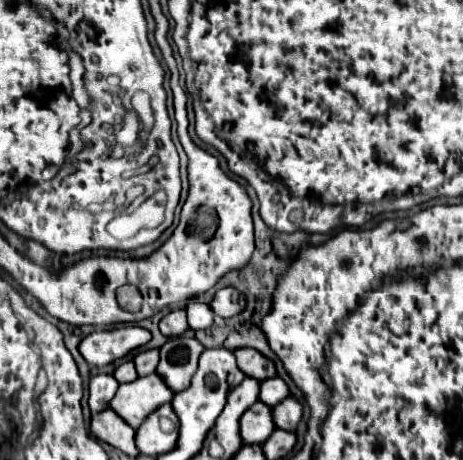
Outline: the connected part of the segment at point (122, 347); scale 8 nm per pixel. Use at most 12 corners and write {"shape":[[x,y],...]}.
{"shape":[[125,326],[89,334],[79,352],[105,366],[151,340],[149,330]]}

